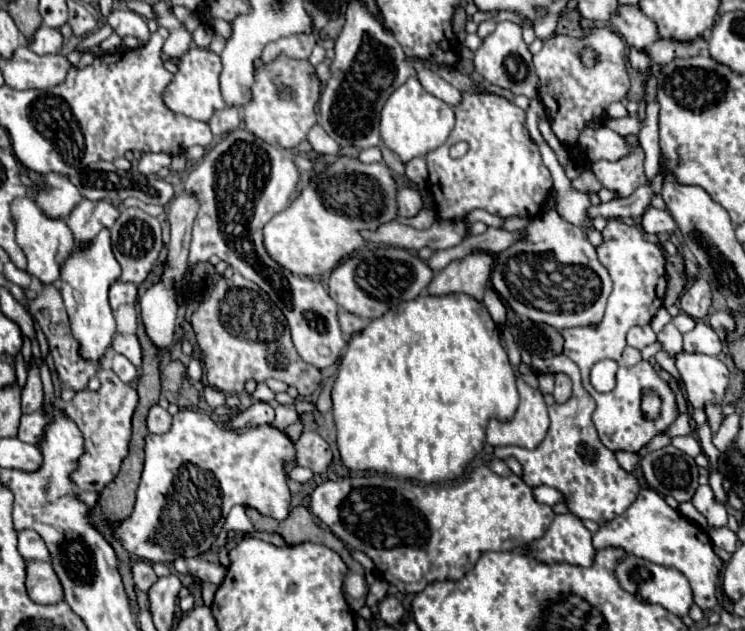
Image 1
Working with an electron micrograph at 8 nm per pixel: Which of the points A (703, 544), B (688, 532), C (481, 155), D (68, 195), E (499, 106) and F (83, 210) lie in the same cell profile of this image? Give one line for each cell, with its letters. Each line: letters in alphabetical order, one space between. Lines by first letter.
A B
C E
D
F

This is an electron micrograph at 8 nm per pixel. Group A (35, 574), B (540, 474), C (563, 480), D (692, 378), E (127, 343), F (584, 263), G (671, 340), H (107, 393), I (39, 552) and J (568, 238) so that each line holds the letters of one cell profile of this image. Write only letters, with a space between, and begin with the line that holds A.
A
B C
D
E
F J
G
H
I

